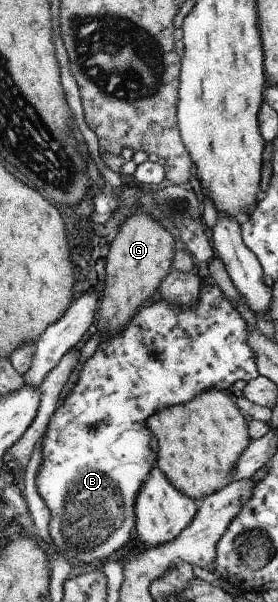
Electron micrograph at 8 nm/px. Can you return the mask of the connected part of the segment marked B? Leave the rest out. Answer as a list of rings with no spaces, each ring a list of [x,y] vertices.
[[[204,276],[201,283],[200,293],[196,303],[188,309],[182,309],[177,305],[172,305],[169,301],[161,299],[158,302],[142,306],[138,313],[127,323],[114,337],[101,341],[93,354],[85,360],[79,371],[77,381],[69,393],[62,398],[61,404],[56,404],[53,414],[48,420],[45,434],[42,436],[41,444],[41,462],[37,469],[35,484],[37,492],[43,499],[45,506],[51,514],[48,524],[49,536],[56,550],[61,552],[67,558],[74,558],[81,562],[105,562],[116,559],[117,550],[121,550],[123,546],[132,540],[136,528],[136,514],[134,511],[135,501],[138,497],[141,487],[148,481],[148,476],[156,464],[156,454],[158,453],[158,441],[147,426],[147,419],[165,410],[173,405],[188,403],[199,393],[209,389],[217,389],[218,391],[228,392],[227,388],[231,388],[237,380],[249,382],[251,379],[257,378],[260,374],[256,367],[256,360],[253,349],[247,342],[248,330],[246,321],[235,306],[227,298],[219,286]]]

